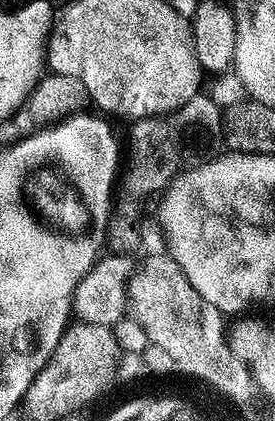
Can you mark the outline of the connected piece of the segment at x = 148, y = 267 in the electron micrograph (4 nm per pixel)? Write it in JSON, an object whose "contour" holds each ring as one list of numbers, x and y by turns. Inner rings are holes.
{"contour":[[170,254,162,255,149,257,131,277,129,308,133,316,145,328,150,343,161,346,162,349,173,354,173,359,180,373,184,372,187,376,196,376,204,385,214,381,215,384,219,385,219,388,226,389,226,392,232,393,234,397,248,397,249,393,252,392,252,386,247,372,244,371,243,367,240,367,235,356,228,351,231,342,229,324,223,321,226,320,224,313,219,312,217,306,209,306,209,302,205,302,201,298,201,294,197,294,197,290,193,290,189,278,185,278,181,266,177,266,177,262]]}

